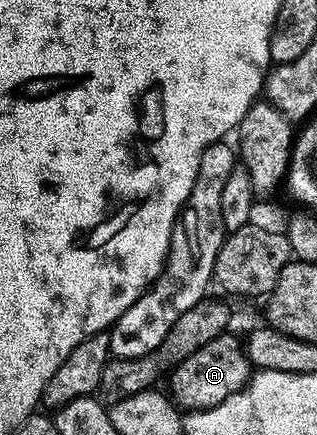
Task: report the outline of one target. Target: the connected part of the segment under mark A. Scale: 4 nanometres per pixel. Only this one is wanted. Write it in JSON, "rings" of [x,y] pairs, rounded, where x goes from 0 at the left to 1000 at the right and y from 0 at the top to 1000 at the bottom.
{"rings":[[[722,768],[688,772],[625,805],[612,805],[599,823],[552,839],[549,855],[555,867],[543,874],[536,910],[580,943],[640,943],[688,933],[713,924],[726,906],[760,901],[801,862],[795,834],[782,828],[760,775],[754,782],[751,775]]]}

